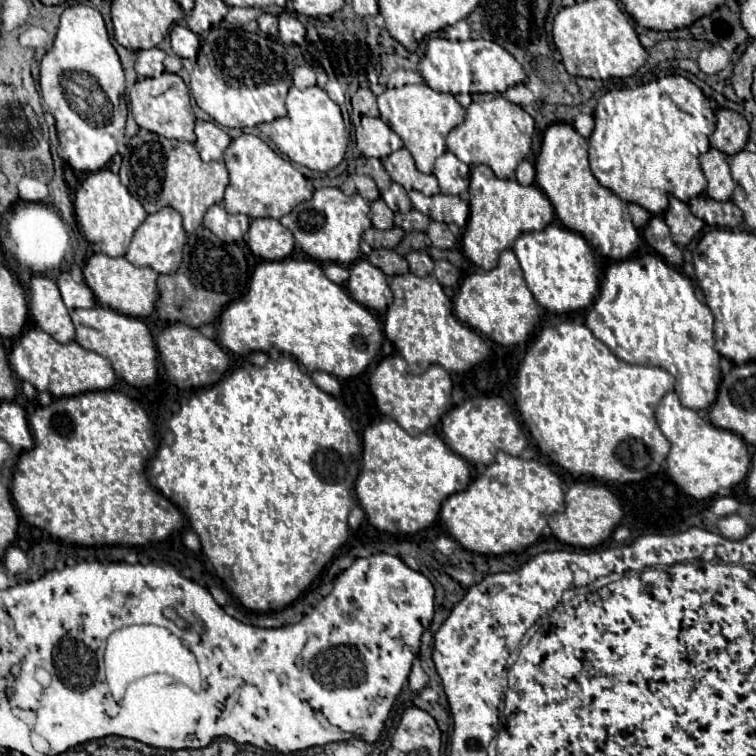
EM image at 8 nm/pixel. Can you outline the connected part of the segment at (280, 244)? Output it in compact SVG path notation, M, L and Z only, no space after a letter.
M255 218L249 226L249 248L263 260L283 260L293 252L295 238L275 218Z

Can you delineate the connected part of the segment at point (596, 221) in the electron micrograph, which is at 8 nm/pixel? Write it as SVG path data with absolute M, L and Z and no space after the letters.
M557 122L551 124L545 134L543 134L543 144L541 144L541 152L537 156L535 162L535 182L537 186L545 192L545 196L551 200L555 214L559 216L559 220L573 232L579 232L581 236L585 236L587 244L605 258L611 260L627 260L639 246L639 230L633 226L633 222L627 218L625 214L625 204L605 186L599 184L599 180L591 174L589 170L589 160L587 160L587 140L583 136L577 134L577 130L571 124L565 122Z

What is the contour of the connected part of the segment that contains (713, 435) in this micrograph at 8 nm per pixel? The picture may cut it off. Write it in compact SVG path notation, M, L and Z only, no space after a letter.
M675 392L663 396L655 410L655 416L661 432L667 440L671 440L667 472L685 494L697 500L705 500L713 498L721 488L729 488L745 480L751 466L751 458L747 452L747 444L745 440L741 440L741 436L715 428L711 422L703 420L695 410L681 406Z

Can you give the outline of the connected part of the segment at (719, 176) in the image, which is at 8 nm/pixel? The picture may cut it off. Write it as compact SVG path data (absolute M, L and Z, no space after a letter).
M711 148L707 154L701 156L701 166L709 182L707 194L721 202L729 200L735 190L735 182L729 172L729 156Z

